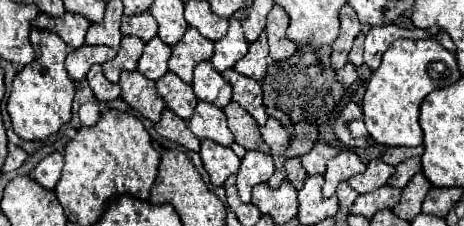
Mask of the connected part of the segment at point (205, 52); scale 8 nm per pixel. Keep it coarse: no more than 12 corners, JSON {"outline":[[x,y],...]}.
{"outline":[[188,28],[172,46],[168,68],[192,84],[196,64],[210,60],[214,42]]}

